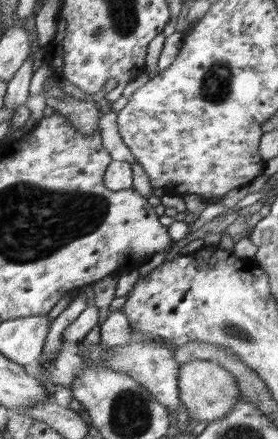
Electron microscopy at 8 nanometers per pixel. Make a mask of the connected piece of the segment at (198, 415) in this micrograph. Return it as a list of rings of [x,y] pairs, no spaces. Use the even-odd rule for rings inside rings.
[[[189,360],[180,365],[177,381],[179,381],[179,399],[183,409],[187,409],[189,415],[200,422],[211,423],[223,418],[225,414],[231,412],[235,402],[241,399],[237,379],[217,361]]]

